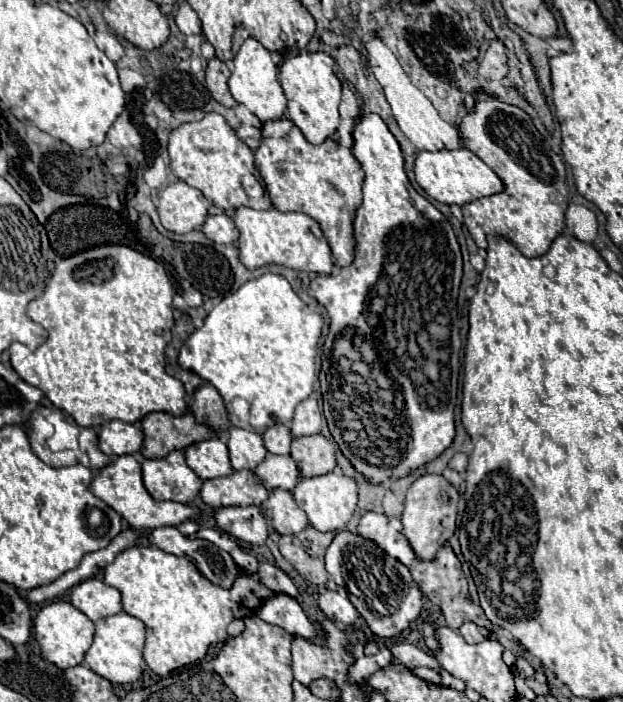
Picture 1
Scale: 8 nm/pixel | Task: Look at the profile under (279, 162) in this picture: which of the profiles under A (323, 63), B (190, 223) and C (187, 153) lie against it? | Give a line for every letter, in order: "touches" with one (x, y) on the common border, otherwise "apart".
A: touches (308, 140)
B: apart
C: touches (267, 193)

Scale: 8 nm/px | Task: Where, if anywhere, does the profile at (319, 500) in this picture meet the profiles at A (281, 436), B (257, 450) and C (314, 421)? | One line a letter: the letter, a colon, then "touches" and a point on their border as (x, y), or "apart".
A: apart
B: apart
C: apart

